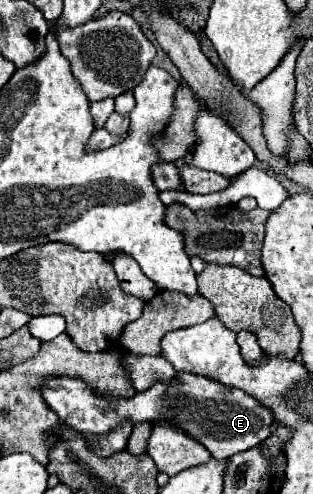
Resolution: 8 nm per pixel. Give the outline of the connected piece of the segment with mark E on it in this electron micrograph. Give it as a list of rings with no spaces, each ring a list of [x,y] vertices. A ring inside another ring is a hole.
[[[185,372],[179,374],[175,382],[171,384],[157,382],[143,394],[135,394],[129,400],[99,396],[95,394],[93,388],[83,384],[83,380],[71,380],[63,376],[47,378],[41,386],[41,394],[45,402],[57,412],[57,416],[77,432],[105,434],[111,428],[117,428],[117,424],[123,424],[123,420],[131,420],[133,424],[143,420],[147,422],[167,420],[177,428],[181,428],[183,432],[187,432],[189,436],[193,436],[195,440],[199,440],[201,444],[205,444],[205,448],[217,460],[259,446],[269,438],[271,426],[275,422],[271,408],[263,406],[259,400],[245,394],[243,390]]]

